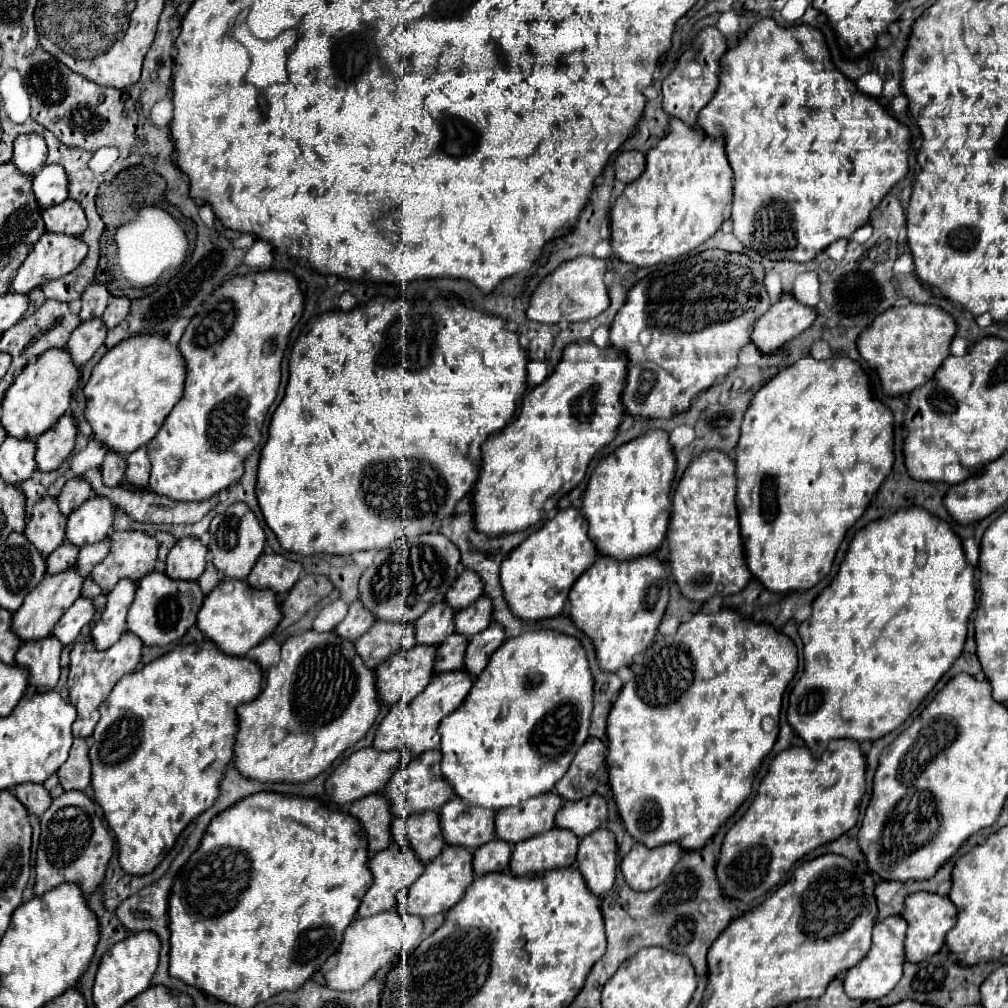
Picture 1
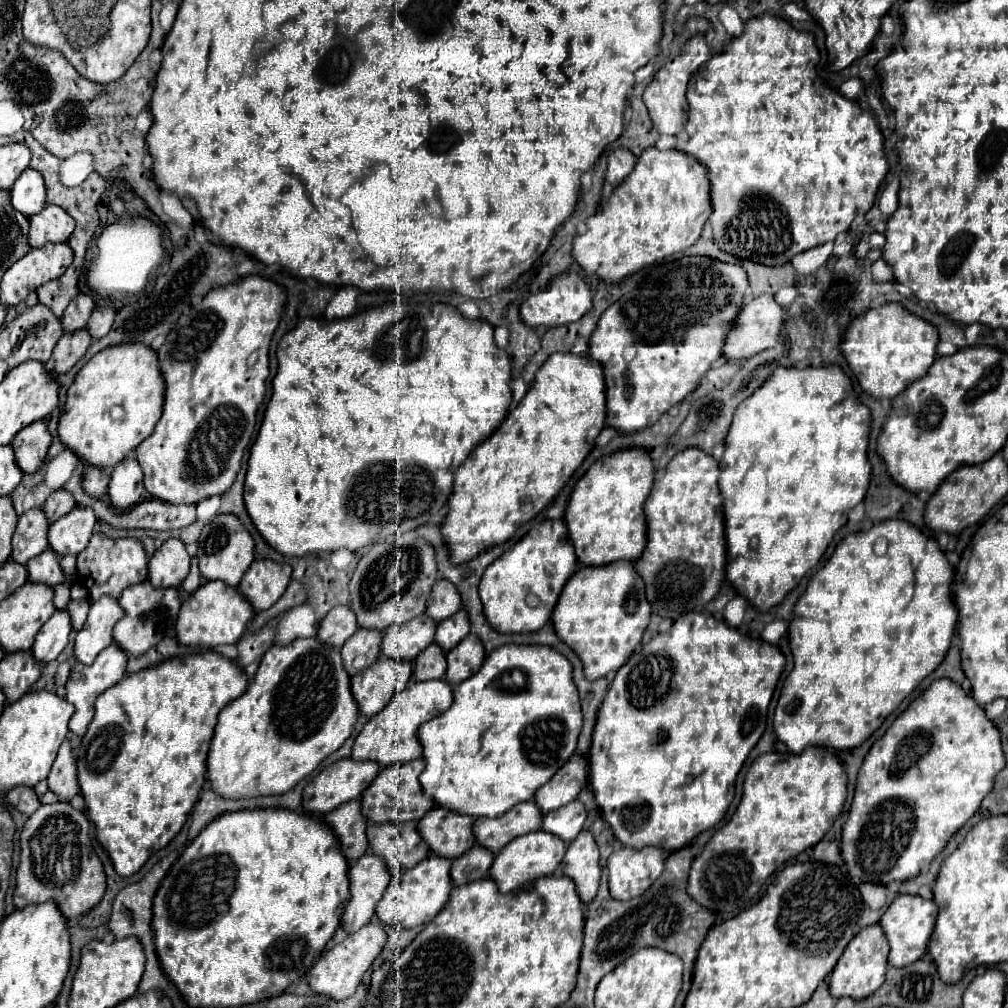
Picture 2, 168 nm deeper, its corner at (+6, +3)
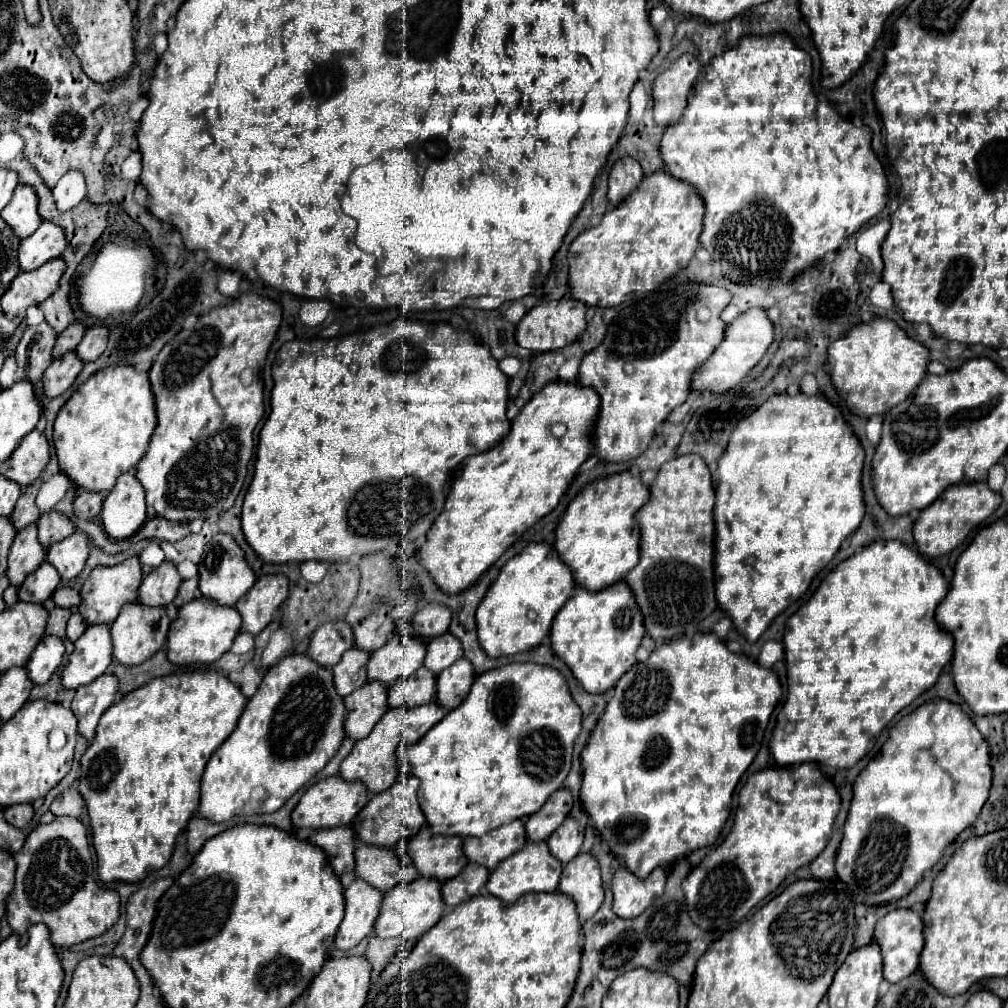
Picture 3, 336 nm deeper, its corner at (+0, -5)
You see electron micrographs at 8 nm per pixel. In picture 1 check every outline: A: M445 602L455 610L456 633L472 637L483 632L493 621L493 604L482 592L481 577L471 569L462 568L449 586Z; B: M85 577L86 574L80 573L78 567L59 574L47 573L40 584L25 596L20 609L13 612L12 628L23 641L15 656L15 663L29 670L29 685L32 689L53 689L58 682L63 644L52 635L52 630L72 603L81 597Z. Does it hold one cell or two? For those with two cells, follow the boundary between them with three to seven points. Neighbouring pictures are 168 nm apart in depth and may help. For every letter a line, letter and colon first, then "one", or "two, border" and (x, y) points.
A: two, border (482, 592), (470, 604), (455, 611)
B: two, border (51, 633), (39, 639), (25, 640), (23, 642)

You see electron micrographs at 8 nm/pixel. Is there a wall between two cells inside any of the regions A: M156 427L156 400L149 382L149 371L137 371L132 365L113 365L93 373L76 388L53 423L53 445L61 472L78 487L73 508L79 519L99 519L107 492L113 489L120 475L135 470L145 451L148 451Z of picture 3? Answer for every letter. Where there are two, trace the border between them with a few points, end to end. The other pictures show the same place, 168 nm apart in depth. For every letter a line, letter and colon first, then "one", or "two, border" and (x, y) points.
A: two, border (78, 488), (82, 487), (105, 494)

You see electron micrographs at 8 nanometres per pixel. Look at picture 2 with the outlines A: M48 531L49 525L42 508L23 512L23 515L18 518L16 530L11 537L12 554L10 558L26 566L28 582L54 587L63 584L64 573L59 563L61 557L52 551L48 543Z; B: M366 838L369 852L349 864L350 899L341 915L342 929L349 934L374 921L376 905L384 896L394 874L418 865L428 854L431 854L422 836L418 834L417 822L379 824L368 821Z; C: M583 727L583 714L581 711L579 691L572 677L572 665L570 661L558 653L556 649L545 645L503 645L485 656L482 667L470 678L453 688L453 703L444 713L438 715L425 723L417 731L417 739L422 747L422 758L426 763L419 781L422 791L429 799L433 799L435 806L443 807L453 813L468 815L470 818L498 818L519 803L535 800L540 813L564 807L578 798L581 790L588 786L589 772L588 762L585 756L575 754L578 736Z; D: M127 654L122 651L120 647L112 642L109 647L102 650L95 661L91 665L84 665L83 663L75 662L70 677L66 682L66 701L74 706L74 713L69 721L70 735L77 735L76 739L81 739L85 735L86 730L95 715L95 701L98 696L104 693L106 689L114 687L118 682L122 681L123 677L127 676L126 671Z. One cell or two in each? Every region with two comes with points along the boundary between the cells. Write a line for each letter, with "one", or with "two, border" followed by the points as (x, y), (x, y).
A: two, border (49, 548), (33, 556), (26, 565)
B: two, border (369, 852), (371, 851), (379, 856), (389, 870), (394, 873)
C: two, border (575, 754), (547, 782), (536, 790), (534, 794), (535, 799)
D: one

